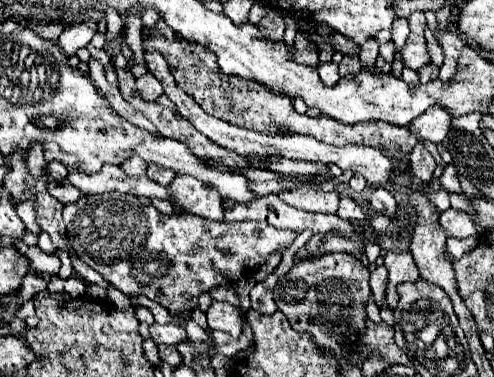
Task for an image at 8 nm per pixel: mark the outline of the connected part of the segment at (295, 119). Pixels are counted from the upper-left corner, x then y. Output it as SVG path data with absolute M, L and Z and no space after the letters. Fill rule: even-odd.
M157 20L157 24L153 28L149 28L149 32L143 30L141 40L143 40L145 52L161 52L163 54L173 78L177 80L177 84L181 86L183 92L187 92L207 114L221 118L229 124L237 124L237 126L243 126L249 130L261 130L261 132L269 132L269 134L277 134L279 130L291 130L295 134L307 134L307 136L313 136L313 138L333 144L333 146L345 146L351 142L359 142L359 144L369 144L375 148L389 148L389 144L397 144L397 148L401 148L405 152L405 162L409 160L409 152L417 144L417 136L409 130L409 126L395 126L389 122L385 122L385 124L383 122L361 122L361 124L357 124L357 128L351 128L351 126L341 124L341 122L327 118L327 116L319 116L319 118L309 118L307 114L301 116L295 112L291 98L281 96L281 94L273 94L273 92L269 92L269 88L265 88L263 84L257 84L253 80L241 80L241 76L223 74L219 70L217 56L209 48L205 48L197 42L189 42L189 40L179 38L165 24L165 20Z

